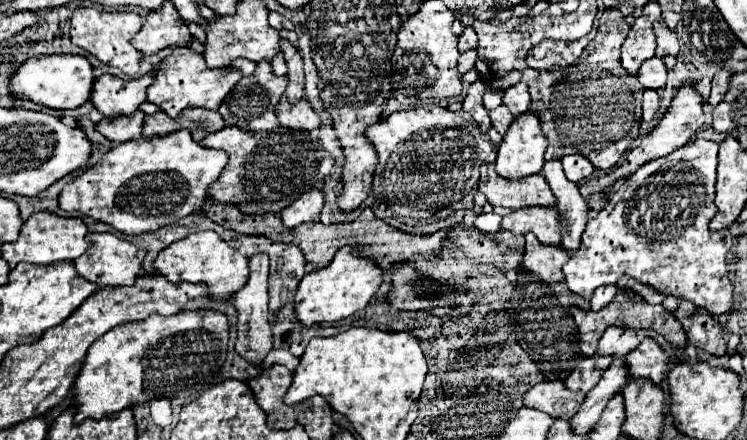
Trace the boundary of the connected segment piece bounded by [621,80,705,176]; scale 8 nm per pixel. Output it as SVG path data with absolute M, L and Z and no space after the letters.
M685 80L681 82L679 86L679 92L673 96L667 112L663 114L663 118L659 120L659 124L641 140L641 144L637 148L633 148L629 154L629 164L627 166L621 166L625 170L625 176L633 174L639 166L643 166L645 162L653 160L653 158L659 158L659 156L667 156L671 152L675 152L677 148L685 146L693 136L695 132L705 124L705 114L703 114L703 96L693 88L693 82L691 80Z

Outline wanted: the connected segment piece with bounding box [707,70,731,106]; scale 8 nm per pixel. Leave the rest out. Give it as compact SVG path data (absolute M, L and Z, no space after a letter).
M719 70L719 72L715 74L715 78L713 78L713 88L711 88L711 94L709 94L709 100L707 100L711 106L717 106L717 104L721 102L721 98L725 96L725 92L727 92L727 88L729 88L729 78L731 78L731 74L725 72L725 70Z

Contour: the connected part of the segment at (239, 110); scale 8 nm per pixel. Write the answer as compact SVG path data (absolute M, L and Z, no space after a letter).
M267 60L259 62L255 72L247 78L241 78L219 106L219 114L225 118L225 126L239 126L241 130L247 132L271 132L273 128L279 126L275 116L275 106L283 96L285 86L287 86L287 76L279 78L273 74L271 64Z

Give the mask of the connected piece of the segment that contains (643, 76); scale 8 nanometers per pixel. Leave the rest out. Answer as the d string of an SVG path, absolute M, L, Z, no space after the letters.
M649 58L641 64L639 68L639 74L637 74L639 82L645 86L645 88L651 88L651 90L661 90L665 86L665 78L667 78L667 68L663 64L661 58Z

